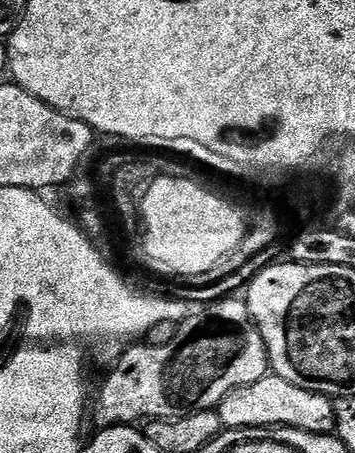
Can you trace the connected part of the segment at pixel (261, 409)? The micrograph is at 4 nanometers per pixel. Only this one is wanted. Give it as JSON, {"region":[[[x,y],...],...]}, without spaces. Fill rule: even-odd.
{"region":[[[273,375],[228,391],[228,395],[224,395],[224,399],[218,404],[217,411],[223,430],[248,427],[272,429],[283,425],[309,433],[333,434],[336,429],[334,401],[331,398],[316,391],[304,391],[304,387],[296,387],[296,383],[288,383],[288,379]]]}

